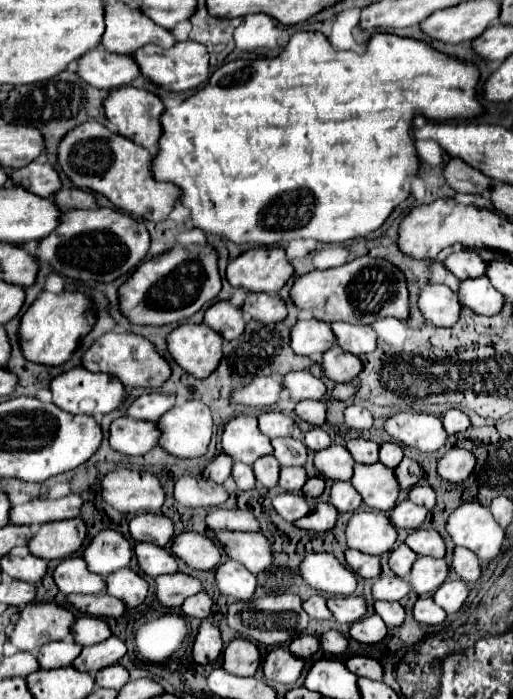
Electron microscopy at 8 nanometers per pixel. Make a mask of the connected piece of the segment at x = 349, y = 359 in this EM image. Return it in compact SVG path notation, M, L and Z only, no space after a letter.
M335 344L333 348L329 348L329 352L323 354L321 368L325 376L333 382L351 382L363 370L363 362Z

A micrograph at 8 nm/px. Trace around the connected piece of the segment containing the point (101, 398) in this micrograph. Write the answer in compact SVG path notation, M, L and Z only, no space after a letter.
M83 366L73 368L73 370L63 372L61 376L53 378L51 392L53 392L53 402L61 410L65 410L69 414L91 414L91 416L107 414L107 412L119 408L121 404L125 404L129 398L125 386L121 384L121 380L117 380L117 376L109 376L103 372L89 372Z

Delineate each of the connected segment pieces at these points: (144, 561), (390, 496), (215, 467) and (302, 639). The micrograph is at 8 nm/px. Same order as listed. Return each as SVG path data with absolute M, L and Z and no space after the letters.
M153 542L135 544L135 556L139 560L139 568L153 578L177 572L177 556Z
M375 462L375 464L355 464L355 474L351 478L355 490L363 496L363 502L373 510L391 510L399 496L399 484L395 470Z
M221 452L221 454L215 456L215 460L205 468L205 476L213 478L217 484L223 484L225 478L231 474L231 468L233 468L231 456L227 456L225 452Z
M301 634L297 636L297 640L293 640L289 644L289 650L295 654L295 656L303 656L303 658L311 658L313 654L317 654L321 648L321 642L319 642L319 636L315 634Z

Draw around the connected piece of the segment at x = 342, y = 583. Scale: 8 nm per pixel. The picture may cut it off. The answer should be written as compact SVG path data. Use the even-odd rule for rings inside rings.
M311 552L299 566L305 582L325 594L351 596L357 586L357 576L329 552Z

